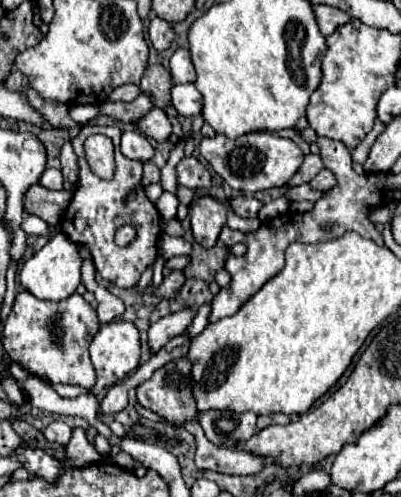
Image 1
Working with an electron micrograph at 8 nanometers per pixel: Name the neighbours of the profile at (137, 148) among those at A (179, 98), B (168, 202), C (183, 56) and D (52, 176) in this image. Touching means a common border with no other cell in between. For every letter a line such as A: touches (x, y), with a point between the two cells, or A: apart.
A: apart
B: apart
C: apart
D: apart

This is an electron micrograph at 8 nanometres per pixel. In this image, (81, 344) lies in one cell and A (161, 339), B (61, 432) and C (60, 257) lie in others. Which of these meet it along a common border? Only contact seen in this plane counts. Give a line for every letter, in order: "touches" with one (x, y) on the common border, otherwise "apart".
A: apart
B: apart
C: touches (46, 299)

